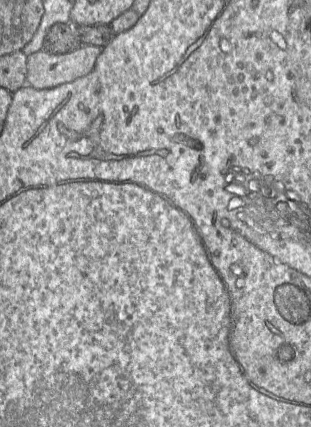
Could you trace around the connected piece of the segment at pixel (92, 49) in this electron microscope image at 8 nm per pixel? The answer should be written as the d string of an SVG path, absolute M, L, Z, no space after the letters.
M82 45L66 54L52 54L43 49L27 58L28 85L37 89L53 88L88 75L104 47Z

